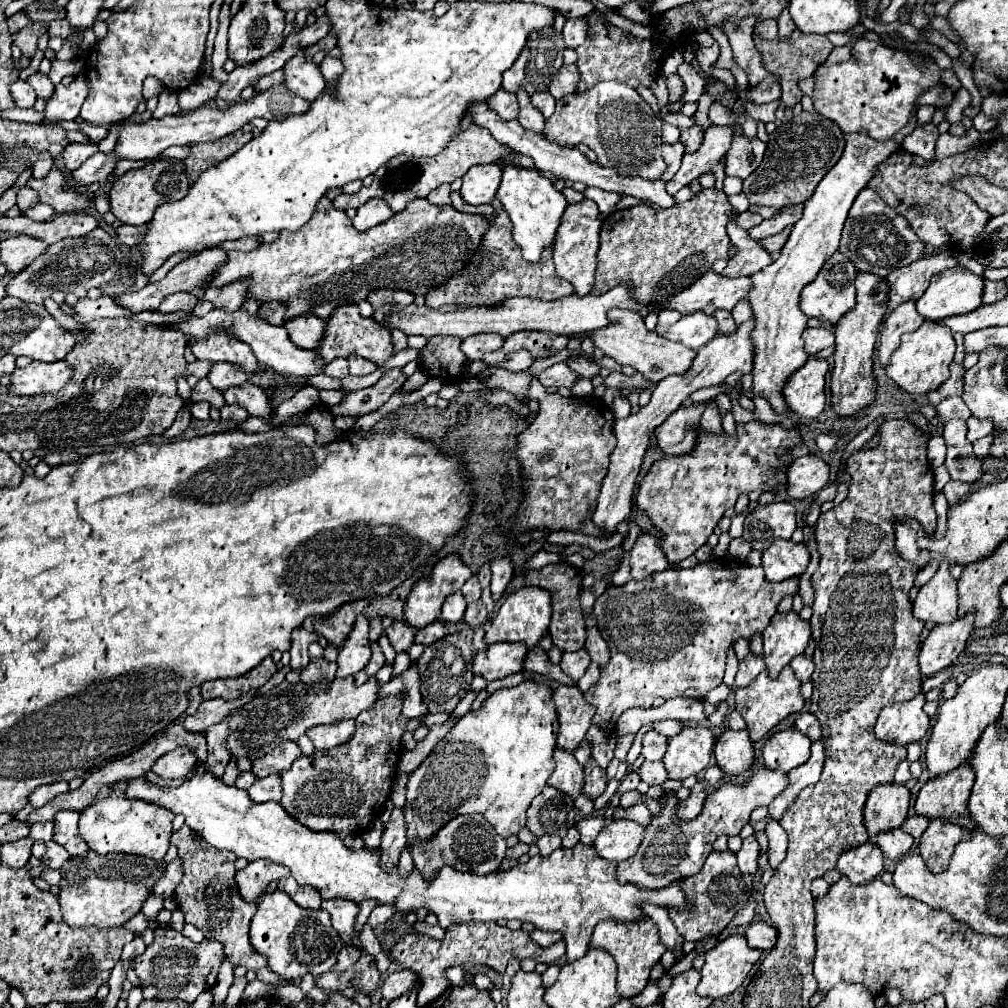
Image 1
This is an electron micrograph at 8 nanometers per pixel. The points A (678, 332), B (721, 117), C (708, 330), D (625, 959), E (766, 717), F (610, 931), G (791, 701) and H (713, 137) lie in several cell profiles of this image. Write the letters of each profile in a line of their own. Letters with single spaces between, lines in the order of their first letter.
A C
B
D F
E G
H

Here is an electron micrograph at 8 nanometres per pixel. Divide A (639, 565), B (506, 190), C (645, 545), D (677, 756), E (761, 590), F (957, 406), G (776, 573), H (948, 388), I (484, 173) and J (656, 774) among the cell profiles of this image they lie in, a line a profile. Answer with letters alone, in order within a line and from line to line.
A C
B
D
E
F
G
H
I
J

